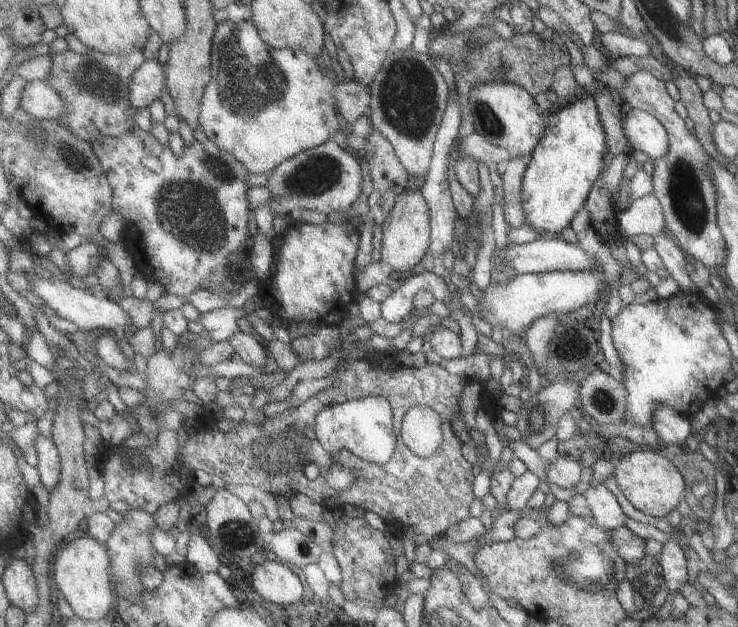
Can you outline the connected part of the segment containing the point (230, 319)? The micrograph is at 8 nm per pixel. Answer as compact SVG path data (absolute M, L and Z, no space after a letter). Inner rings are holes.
M225 306L204 313L198 322L206 328L208 337L215 341L227 341L240 331L240 320L245 315L243 308Z

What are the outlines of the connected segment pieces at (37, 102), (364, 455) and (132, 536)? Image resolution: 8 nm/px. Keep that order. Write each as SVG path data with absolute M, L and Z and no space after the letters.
M33 80L24 89L21 106L36 119L60 120L65 116L65 100L47 80Z
M370 395L325 408L318 415L318 438L326 450L338 454L343 448L368 462L387 463L395 453L400 434L394 428L395 410L386 397Z
M134 508L127 513L122 513L122 520L117 524L107 545L110 546L110 554L113 558L113 581L117 587L118 596L130 599L133 603L138 603L146 592L150 591L142 582L142 566L154 565L156 560L156 547L154 546L152 535L159 527L157 518L150 511Z

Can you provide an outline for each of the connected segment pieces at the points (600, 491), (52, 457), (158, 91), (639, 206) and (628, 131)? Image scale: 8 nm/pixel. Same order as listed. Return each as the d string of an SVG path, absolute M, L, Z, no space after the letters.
M604 483L582 486L581 492L593 514L593 522L599 527L612 531L625 526L627 516L622 511L622 506L618 503L616 496Z
M44 434L38 437L37 449L41 454L41 464L38 466L38 470L45 488L51 493L62 482L63 460L61 452L55 439L50 440Z
M158 59L146 61L133 78L131 103L136 110L150 107L156 100L162 98L166 89L168 90L166 66Z
M654 193L636 196L626 212L616 211L617 231L622 237L633 237L645 234L654 238L656 234L664 233L665 218L660 201Z
M631 108L623 125L627 141L634 150L642 150L652 160L660 158L668 150L666 129L649 112Z

